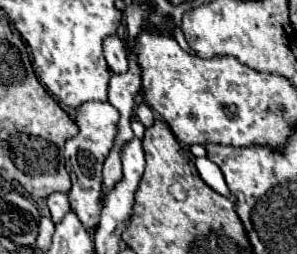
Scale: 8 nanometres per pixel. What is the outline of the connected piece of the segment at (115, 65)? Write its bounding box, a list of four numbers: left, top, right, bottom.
[104,35,128,73]

